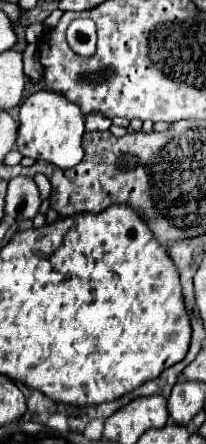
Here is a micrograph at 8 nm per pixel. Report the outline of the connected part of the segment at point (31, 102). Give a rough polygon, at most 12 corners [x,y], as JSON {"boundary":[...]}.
{"boundary":[[62,94],[20,104],[16,150],[62,170],[82,162],[84,116]]}

